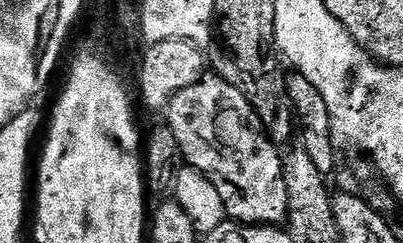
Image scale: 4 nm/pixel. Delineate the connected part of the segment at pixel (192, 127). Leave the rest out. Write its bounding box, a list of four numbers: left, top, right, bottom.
[167,75,288,226]

